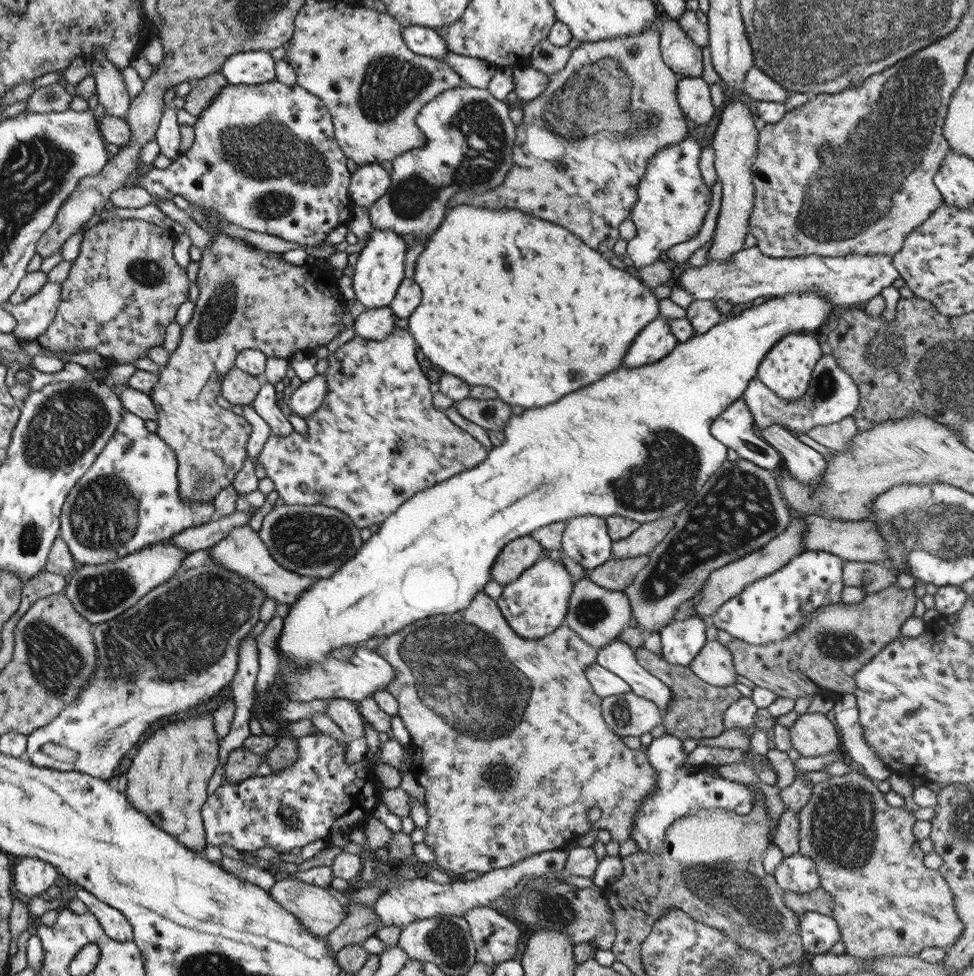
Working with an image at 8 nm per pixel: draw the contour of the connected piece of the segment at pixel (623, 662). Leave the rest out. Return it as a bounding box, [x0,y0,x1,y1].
[596,638,672,712]

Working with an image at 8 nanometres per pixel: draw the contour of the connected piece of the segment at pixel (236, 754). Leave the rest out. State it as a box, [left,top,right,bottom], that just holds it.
[224,747,267,783]

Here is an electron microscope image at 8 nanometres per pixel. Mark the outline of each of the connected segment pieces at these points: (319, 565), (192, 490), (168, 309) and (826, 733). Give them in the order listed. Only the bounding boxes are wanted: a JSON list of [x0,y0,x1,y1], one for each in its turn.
[[258,505,362,578],[150,233,345,502],[37,218,190,364],[789,713,839,757]]

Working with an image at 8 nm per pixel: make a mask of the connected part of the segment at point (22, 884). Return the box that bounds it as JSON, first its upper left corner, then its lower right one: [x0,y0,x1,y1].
[14,856,59,899]

